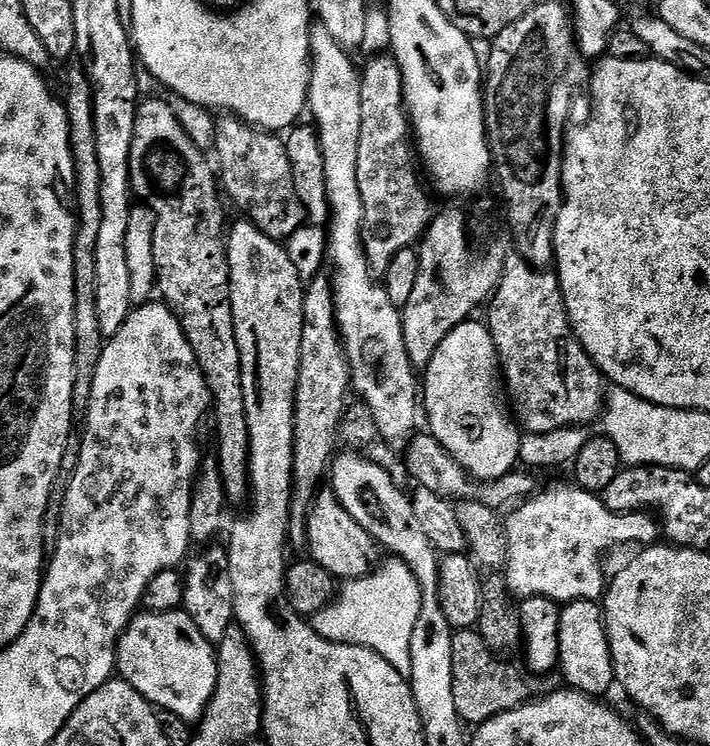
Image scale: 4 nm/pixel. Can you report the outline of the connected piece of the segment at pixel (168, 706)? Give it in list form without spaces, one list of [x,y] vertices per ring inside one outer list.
[[[183,610],[174,612],[141,611],[132,617],[126,631],[120,635],[120,644],[116,648],[116,672],[119,679],[126,681],[138,694],[142,694],[148,703],[162,711],[170,711],[189,725],[195,725],[204,717],[206,706],[216,689],[218,666],[216,649],[204,637],[202,630],[194,626],[194,618]]]

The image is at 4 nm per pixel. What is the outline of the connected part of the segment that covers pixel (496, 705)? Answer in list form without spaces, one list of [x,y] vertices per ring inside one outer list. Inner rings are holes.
[[[461,628],[453,631],[454,638],[454,707],[461,720],[468,726],[485,724],[498,714],[506,714],[515,708],[529,703],[528,684],[524,681],[525,673],[507,664],[486,646],[479,631]],[[524,675],[524,676],[523,676]]]

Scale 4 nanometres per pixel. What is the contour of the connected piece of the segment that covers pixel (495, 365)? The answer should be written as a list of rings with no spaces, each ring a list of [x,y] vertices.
[[[465,322],[460,324],[454,330],[450,330],[450,334],[446,334],[446,338],[442,342],[442,346],[438,346],[438,350],[434,350],[434,358],[430,358],[427,368],[422,372],[422,408],[428,411],[428,424],[430,434],[434,438],[438,438],[440,445],[454,457],[459,464],[468,472],[471,479],[479,482],[482,480],[497,480],[502,478],[506,473],[513,471],[517,467],[520,459],[520,438],[521,429],[518,427],[517,421],[510,415],[509,409],[506,407],[506,388],[502,383],[502,369],[500,366],[500,358],[496,354],[496,347],[492,341],[492,335],[483,323],[472,324],[473,322]]]

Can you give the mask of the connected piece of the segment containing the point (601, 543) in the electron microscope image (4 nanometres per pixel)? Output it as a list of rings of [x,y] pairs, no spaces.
[[[575,483],[556,484],[553,488],[537,491],[523,504],[511,509],[504,520],[508,543],[508,590],[521,601],[532,596],[550,598],[561,605],[573,600],[599,601],[606,591],[604,555],[611,548],[639,549],[661,539],[661,521],[651,511],[612,512],[595,492],[587,492]]]

